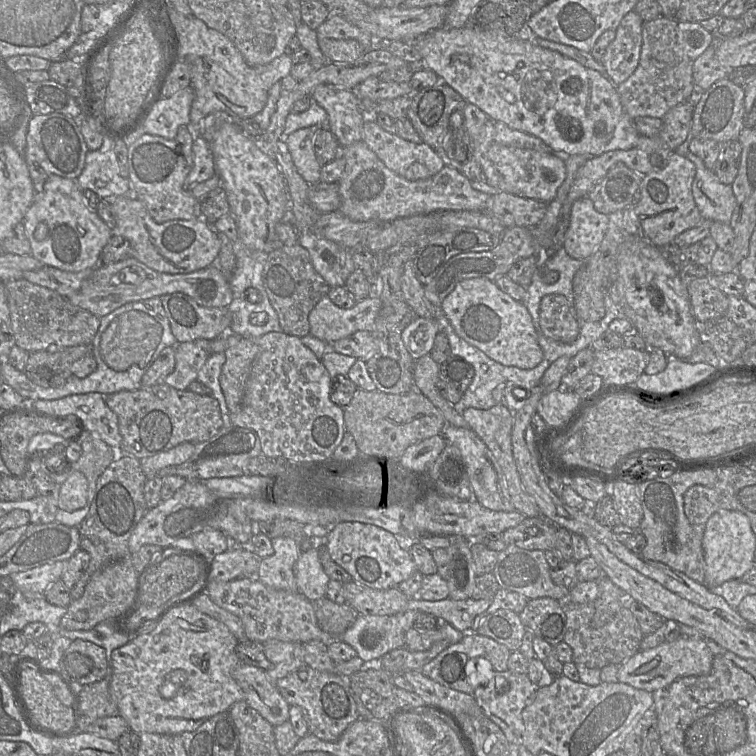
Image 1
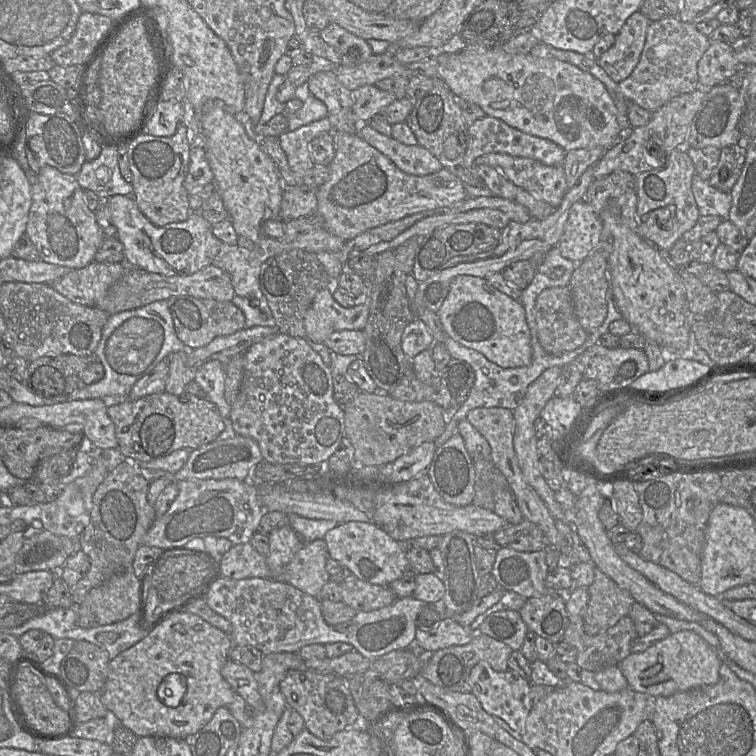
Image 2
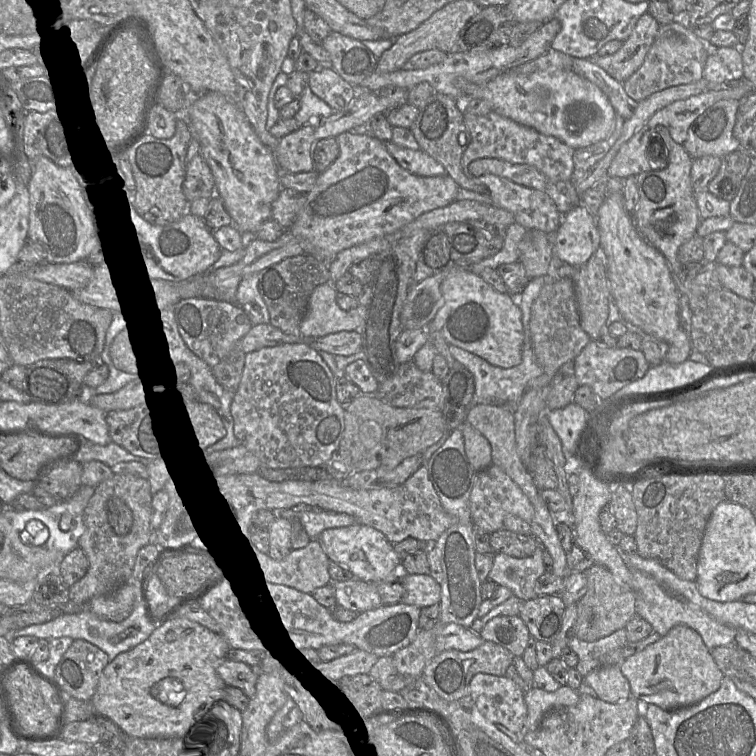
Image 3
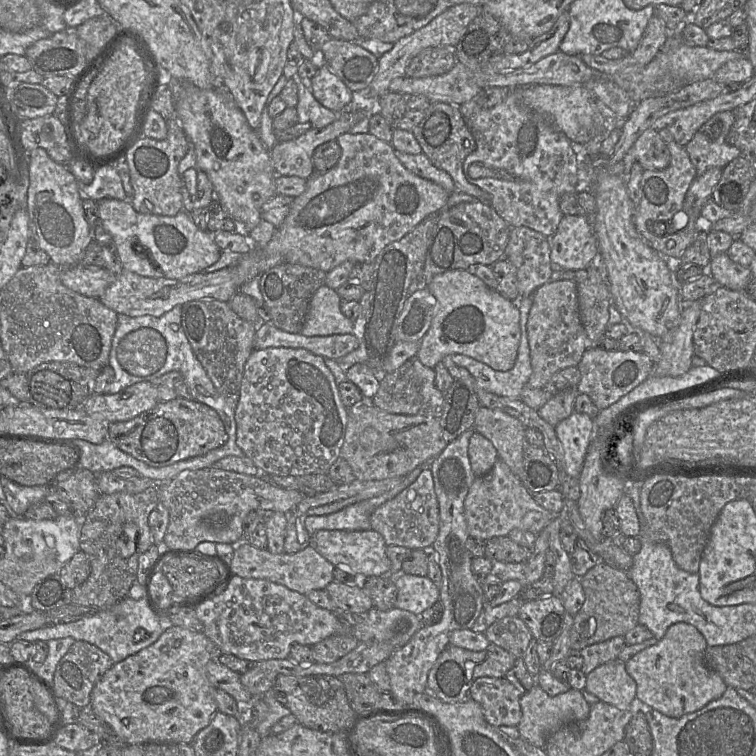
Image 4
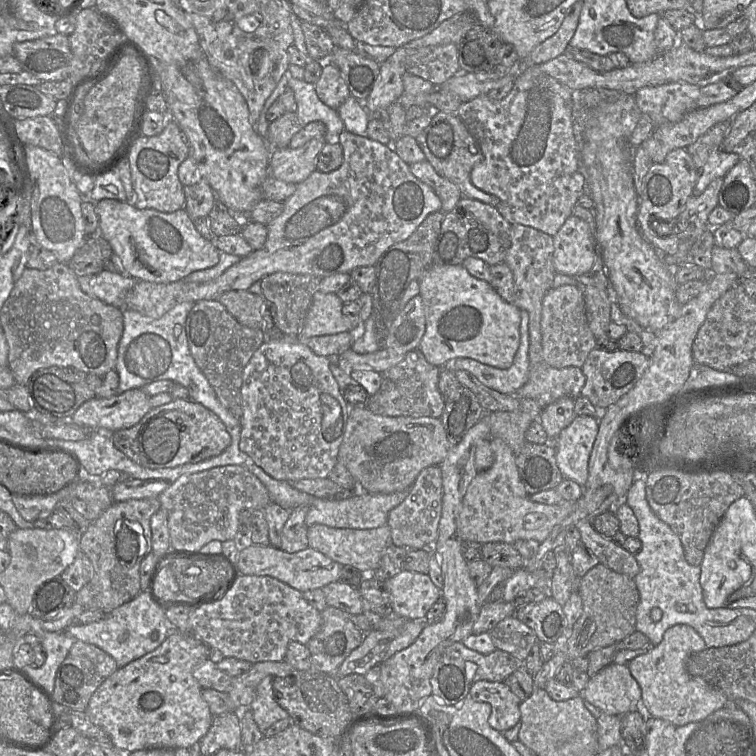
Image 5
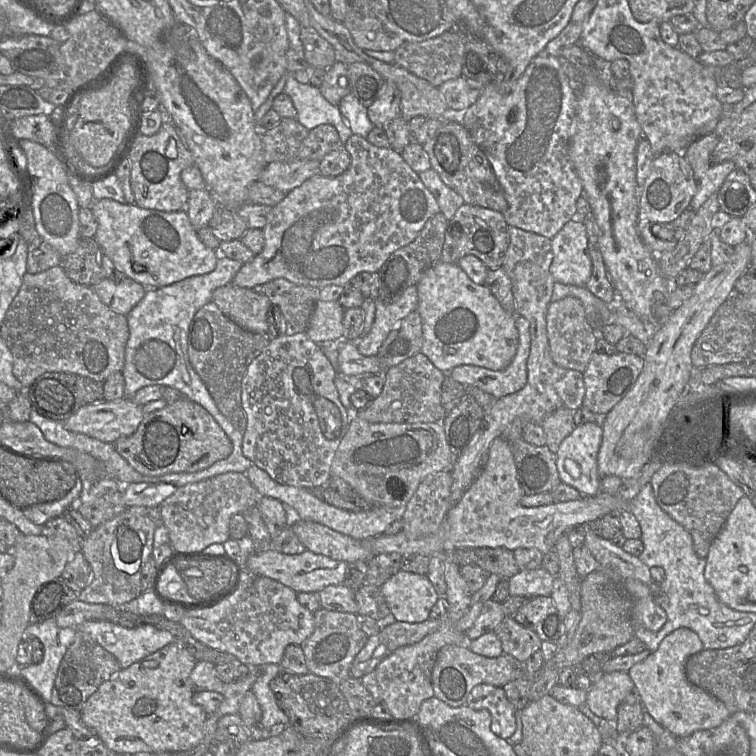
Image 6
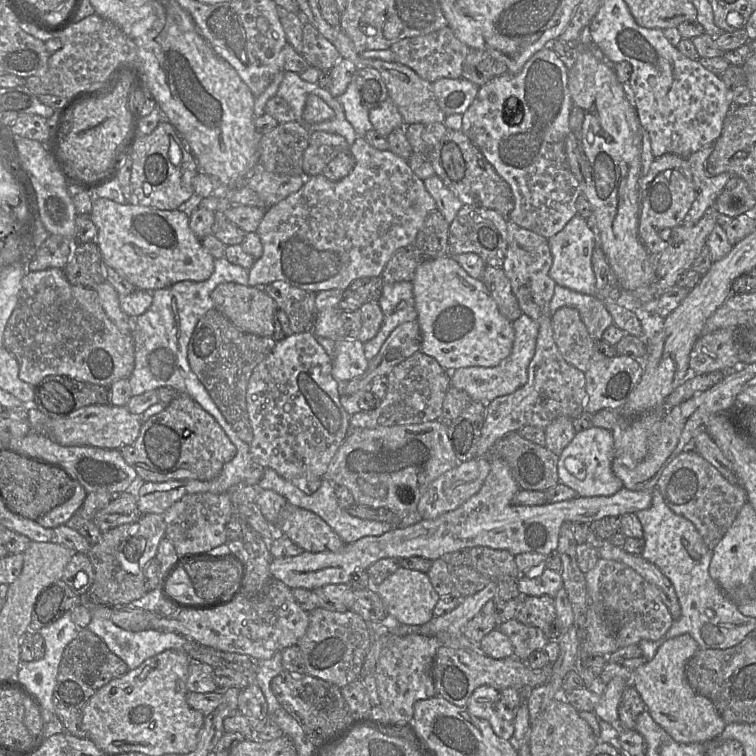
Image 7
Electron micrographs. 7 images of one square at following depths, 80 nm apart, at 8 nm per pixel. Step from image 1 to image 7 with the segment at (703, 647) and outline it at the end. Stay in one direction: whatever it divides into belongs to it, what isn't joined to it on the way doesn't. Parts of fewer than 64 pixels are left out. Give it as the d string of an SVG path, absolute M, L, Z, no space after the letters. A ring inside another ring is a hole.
M689 634L666 640L655 656L639 666L630 680L643 699L646 710L676 742L705 743L716 739L726 728L721 715L711 700L697 693L689 685L686 665L700 647Z

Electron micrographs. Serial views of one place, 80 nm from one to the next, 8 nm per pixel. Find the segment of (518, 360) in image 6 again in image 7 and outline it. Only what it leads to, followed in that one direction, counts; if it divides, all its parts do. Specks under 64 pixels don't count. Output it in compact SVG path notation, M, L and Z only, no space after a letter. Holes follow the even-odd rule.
M522 314L513 323L515 339L510 355L495 367L469 366L455 369L450 373L450 385L465 391L472 401L489 403L497 397L509 395L523 387L528 381L528 366L536 349L539 333L538 323Z

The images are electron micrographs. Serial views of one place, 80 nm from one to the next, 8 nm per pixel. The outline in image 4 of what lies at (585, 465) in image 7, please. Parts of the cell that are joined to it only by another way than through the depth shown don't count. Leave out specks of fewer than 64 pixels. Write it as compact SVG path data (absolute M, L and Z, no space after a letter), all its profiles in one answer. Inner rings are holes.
M574 411L554 428L564 450L564 471L568 477L579 478L593 440L594 421L587 414Z

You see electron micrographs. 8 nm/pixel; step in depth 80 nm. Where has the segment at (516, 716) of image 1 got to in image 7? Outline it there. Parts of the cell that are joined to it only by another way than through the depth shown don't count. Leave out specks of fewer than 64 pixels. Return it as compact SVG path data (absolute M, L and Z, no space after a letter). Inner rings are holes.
M487 685L477 687L470 696L466 709L471 715L487 720L500 738L513 738L516 713L504 704L499 690Z

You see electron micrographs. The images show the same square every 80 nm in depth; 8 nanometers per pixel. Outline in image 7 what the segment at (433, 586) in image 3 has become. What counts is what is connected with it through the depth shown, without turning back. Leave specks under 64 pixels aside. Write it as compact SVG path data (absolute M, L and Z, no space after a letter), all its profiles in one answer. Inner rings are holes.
M399 567L374 587L389 616L401 625L423 625L430 621L440 596L427 573Z

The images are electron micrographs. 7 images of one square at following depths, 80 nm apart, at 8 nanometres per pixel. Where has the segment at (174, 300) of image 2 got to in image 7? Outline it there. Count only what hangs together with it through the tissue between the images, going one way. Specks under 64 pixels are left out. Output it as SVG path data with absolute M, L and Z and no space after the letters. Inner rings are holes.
M215 308L198 321L188 344L187 357L192 371L206 388L213 402L237 435L248 445L253 430L246 406L246 388L254 368L274 349L272 337L261 337L243 332Z

